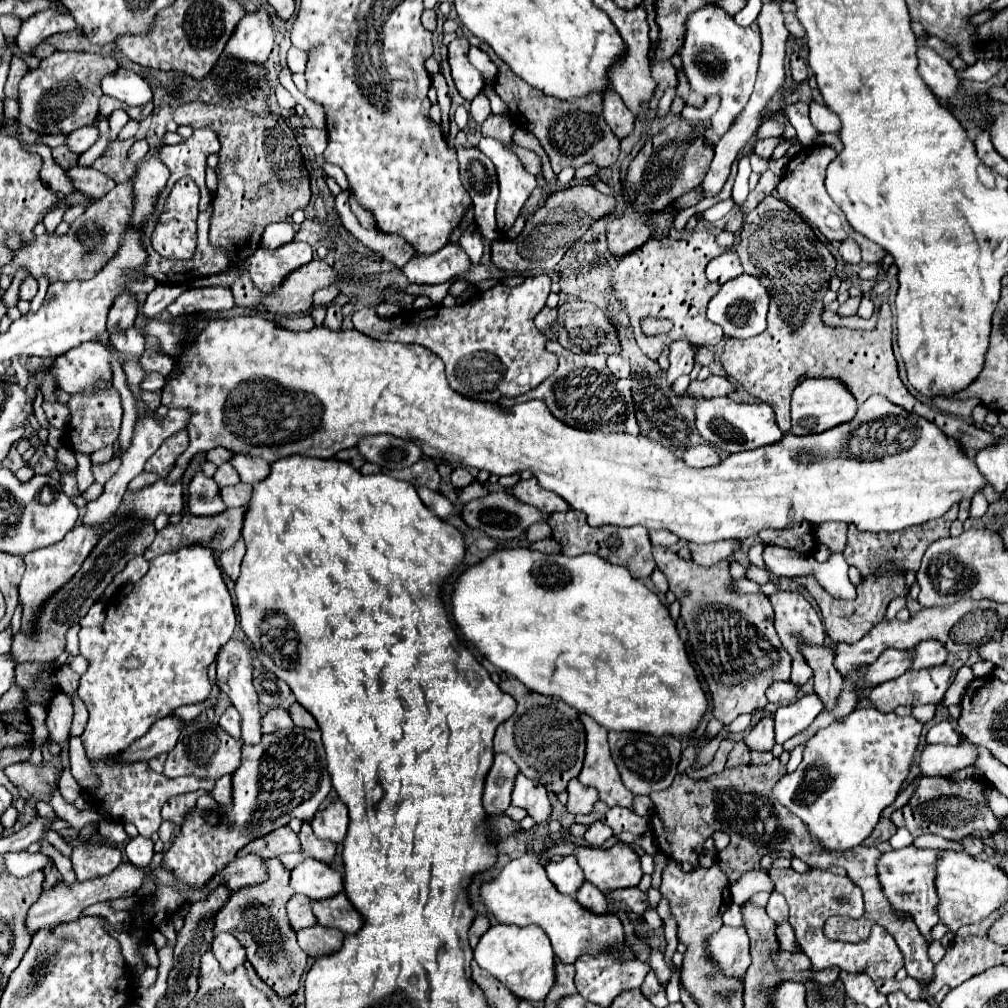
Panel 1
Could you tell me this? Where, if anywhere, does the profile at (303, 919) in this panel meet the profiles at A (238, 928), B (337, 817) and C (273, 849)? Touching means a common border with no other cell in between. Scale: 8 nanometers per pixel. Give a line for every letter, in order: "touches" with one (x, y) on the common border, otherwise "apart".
A: touches (288, 916)
B: apart
C: apart

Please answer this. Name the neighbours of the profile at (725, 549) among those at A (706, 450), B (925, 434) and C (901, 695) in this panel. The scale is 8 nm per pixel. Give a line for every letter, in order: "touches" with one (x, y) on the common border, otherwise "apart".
A: apart
B: touches (715, 541)
C: apart

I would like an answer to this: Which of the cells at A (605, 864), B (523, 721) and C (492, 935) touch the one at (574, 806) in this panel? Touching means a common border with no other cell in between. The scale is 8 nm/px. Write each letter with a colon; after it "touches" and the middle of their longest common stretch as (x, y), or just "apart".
A: apart
B: touches (569, 781)
C: apart

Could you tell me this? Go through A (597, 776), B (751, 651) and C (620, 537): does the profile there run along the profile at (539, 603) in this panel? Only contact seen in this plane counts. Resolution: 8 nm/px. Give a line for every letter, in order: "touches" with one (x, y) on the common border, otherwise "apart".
A: touches (596, 721)
B: touches (699, 676)
C: touches (606, 561)

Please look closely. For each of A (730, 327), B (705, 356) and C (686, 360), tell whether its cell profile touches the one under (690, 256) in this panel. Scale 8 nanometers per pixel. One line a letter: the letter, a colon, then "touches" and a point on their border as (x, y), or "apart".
A: touches (712, 320)
B: touches (701, 346)
C: touches (678, 340)

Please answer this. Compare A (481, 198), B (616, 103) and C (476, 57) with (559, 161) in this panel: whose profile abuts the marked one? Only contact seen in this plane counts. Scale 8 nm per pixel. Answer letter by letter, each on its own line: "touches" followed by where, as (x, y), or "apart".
A: apart
B: touches (607, 122)
C: touches (490, 60)

